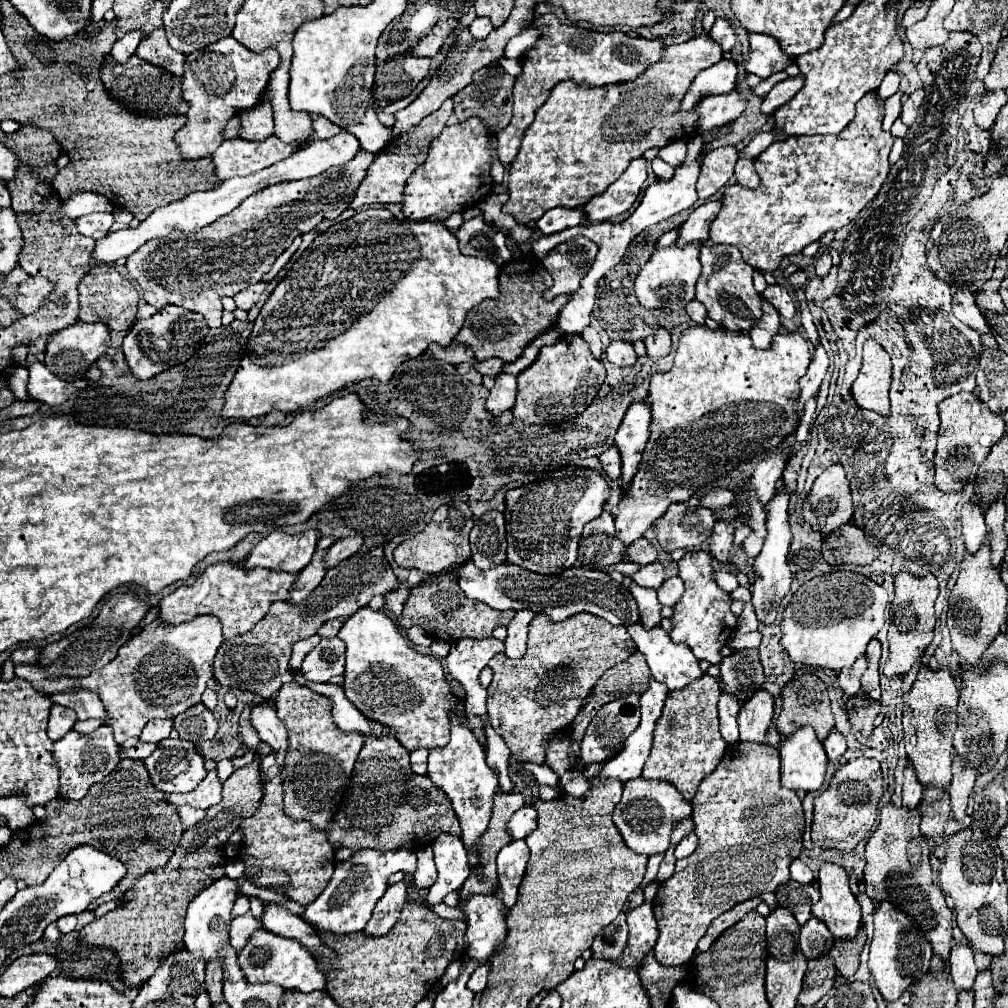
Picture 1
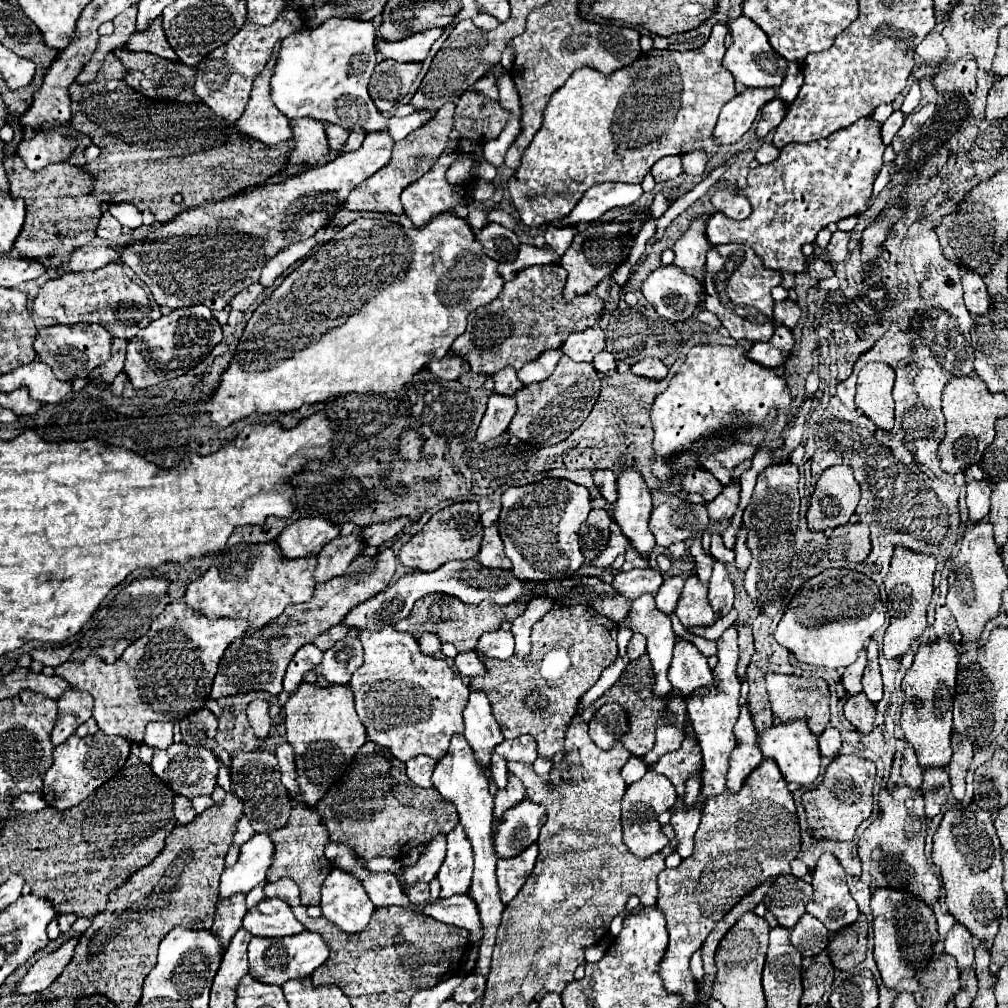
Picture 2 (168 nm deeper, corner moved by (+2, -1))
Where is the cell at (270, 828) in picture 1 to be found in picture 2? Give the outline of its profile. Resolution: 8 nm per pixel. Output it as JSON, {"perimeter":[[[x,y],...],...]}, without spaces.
{"perimeter":[[[292,800],[292,814],[290,814],[290,824],[282,830],[276,830],[270,834],[276,854],[274,854],[274,864],[266,872],[268,882],[276,882],[280,878],[290,878],[298,884],[300,888],[300,898],[304,906],[318,906],[320,904],[320,888],[324,878],[332,872],[330,860],[324,856],[324,846],[328,840],[328,832],[314,808],[304,808],[296,800]]]}

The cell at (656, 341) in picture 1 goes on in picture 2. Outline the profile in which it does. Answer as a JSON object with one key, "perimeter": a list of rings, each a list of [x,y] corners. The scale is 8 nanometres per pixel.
{"perimeter":[[[644,358],[642,362],[634,364],[630,370],[632,370],[636,376],[650,378],[650,380],[664,380],[666,374],[668,374],[668,368],[666,368],[658,358]]]}

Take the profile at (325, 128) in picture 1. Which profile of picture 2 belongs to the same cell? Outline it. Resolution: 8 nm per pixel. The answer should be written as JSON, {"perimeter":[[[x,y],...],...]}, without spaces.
{"perimeter":[[[326,126],[326,136],[328,136],[328,142],[330,142],[330,148],[338,154],[342,148],[344,148],[344,144],[346,144],[346,140],[348,140],[348,130],[344,130],[344,128],[338,128],[338,126]]]}

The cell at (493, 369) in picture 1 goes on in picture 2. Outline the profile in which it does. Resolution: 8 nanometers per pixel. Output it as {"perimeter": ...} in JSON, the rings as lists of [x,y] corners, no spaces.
{"perimeter":[[[506,368],[498,374],[492,376],[496,386],[494,386],[494,392],[496,394],[504,394],[504,396],[514,396],[520,388],[524,388],[524,384],[518,380],[516,376],[516,370],[514,368]]]}

